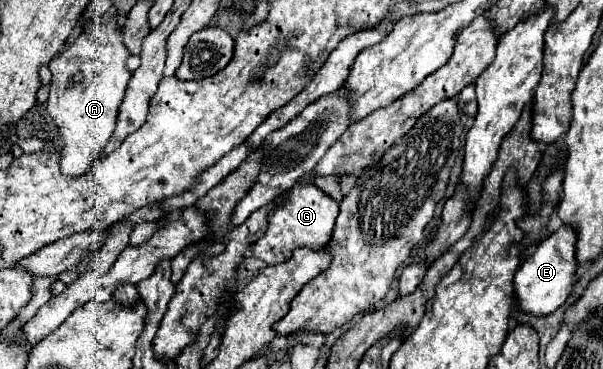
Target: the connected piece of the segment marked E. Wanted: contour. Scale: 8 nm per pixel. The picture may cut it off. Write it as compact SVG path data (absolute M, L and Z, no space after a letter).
M561 226L541 244L537 244L535 250L523 260L513 280L513 302L521 312L547 316L553 314L567 300L573 286L573 276L577 272L575 240L575 230L571 226Z

